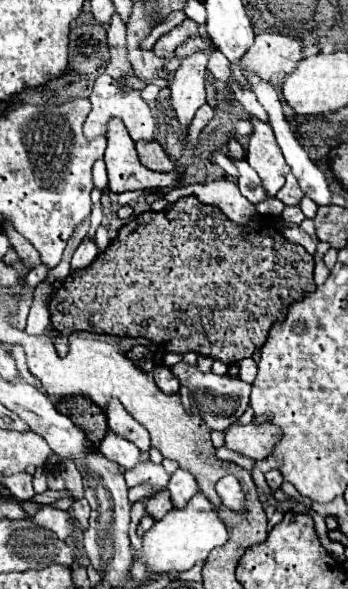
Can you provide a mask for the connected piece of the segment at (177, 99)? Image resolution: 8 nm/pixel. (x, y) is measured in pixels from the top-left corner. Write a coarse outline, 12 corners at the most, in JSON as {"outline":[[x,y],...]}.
{"outline":[[208,52],[180,58],[172,106],[186,134],[196,110],[206,104],[204,72]]}

